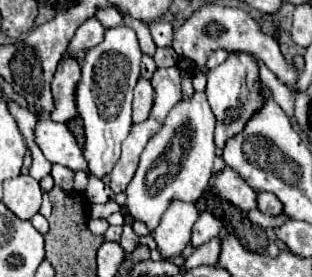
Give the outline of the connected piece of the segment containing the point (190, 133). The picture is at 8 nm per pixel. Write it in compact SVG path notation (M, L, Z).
M194 91L190 99L180 99L172 107L162 129L154 133L148 145L144 147L134 179L130 181L124 193L126 193L128 213L134 219L144 221L150 231L156 229L162 213L168 209L168 205L174 199L194 203L208 187L208 181L214 173L212 163L216 157L214 123L216 123L216 117L208 105L206 93Z

